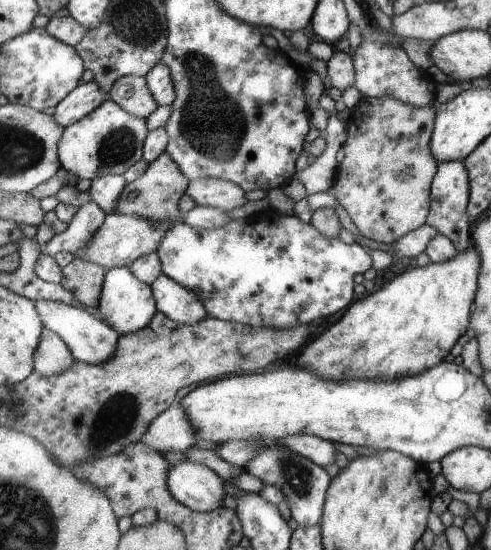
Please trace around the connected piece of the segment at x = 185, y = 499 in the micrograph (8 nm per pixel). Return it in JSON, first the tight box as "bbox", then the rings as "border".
{"bbox":[167,460,231,513],"border":[[[186,460],[175,466],[167,467],[167,486],[170,494],[179,503],[187,506],[190,510],[201,513],[222,507],[222,500],[231,491],[213,470]]]}

